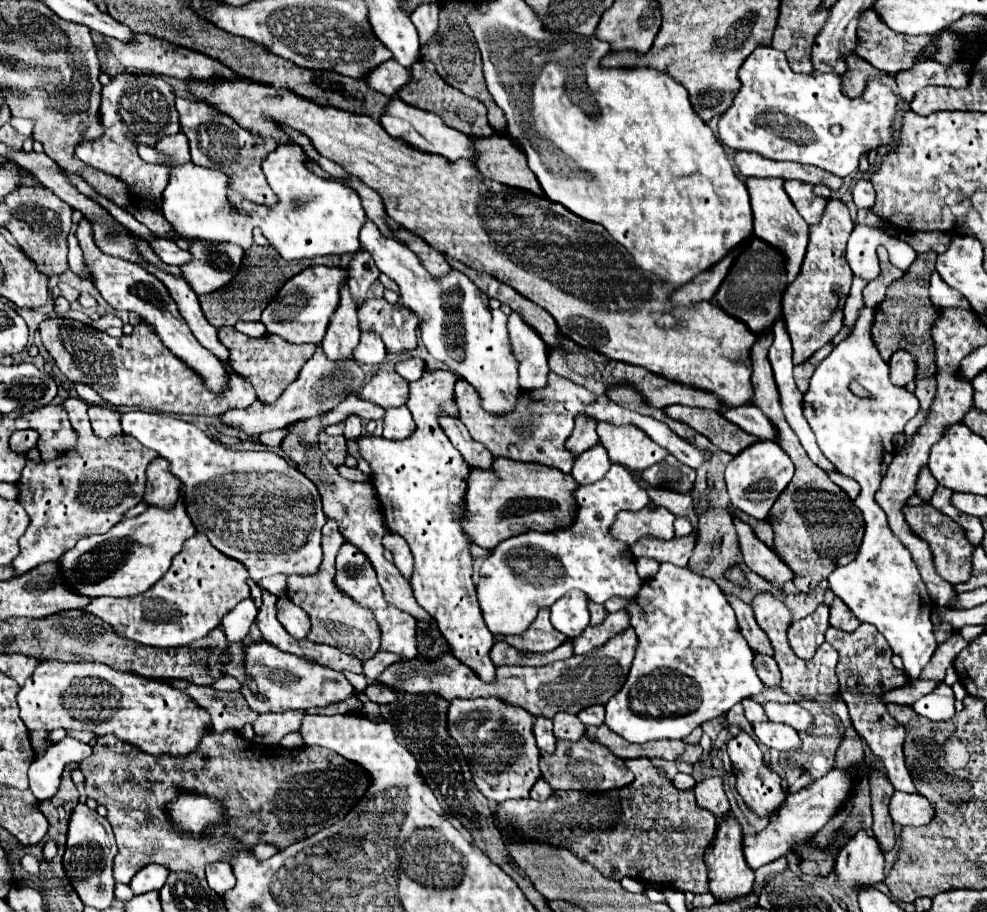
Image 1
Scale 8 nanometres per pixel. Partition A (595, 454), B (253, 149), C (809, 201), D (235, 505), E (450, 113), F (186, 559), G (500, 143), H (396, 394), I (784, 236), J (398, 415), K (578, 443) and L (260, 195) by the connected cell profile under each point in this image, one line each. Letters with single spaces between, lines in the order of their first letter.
A
B L
C
D
E
F
G
H
I
J
K

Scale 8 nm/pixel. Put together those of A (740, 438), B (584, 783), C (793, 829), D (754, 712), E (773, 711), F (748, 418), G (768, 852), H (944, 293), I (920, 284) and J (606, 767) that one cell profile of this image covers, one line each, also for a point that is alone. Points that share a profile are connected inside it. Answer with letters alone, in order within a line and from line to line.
A
B J
C G
D
E
F
H
I

